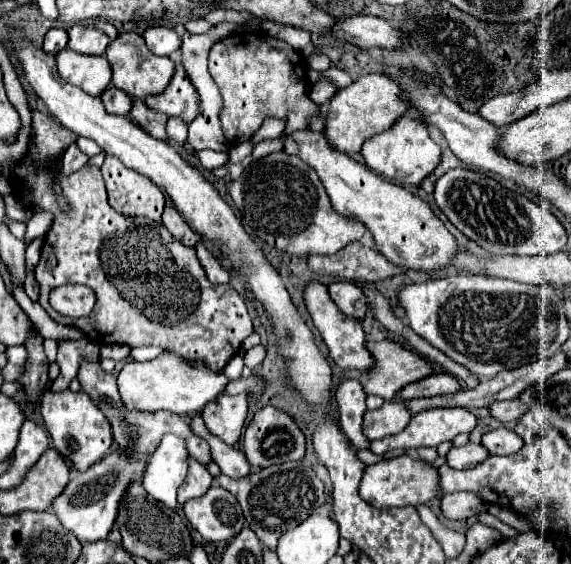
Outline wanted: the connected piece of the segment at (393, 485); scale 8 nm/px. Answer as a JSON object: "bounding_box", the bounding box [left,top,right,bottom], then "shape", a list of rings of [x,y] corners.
{"bounding_box":[360,455,438,507],"shape":[[[400,455],[392,459],[384,459],[380,463],[368,465],[364,469],[360,481],[360,497],[372,507],[404,507],[404,505],[420,505],[438,495],[438,471],[410,455]]]}

